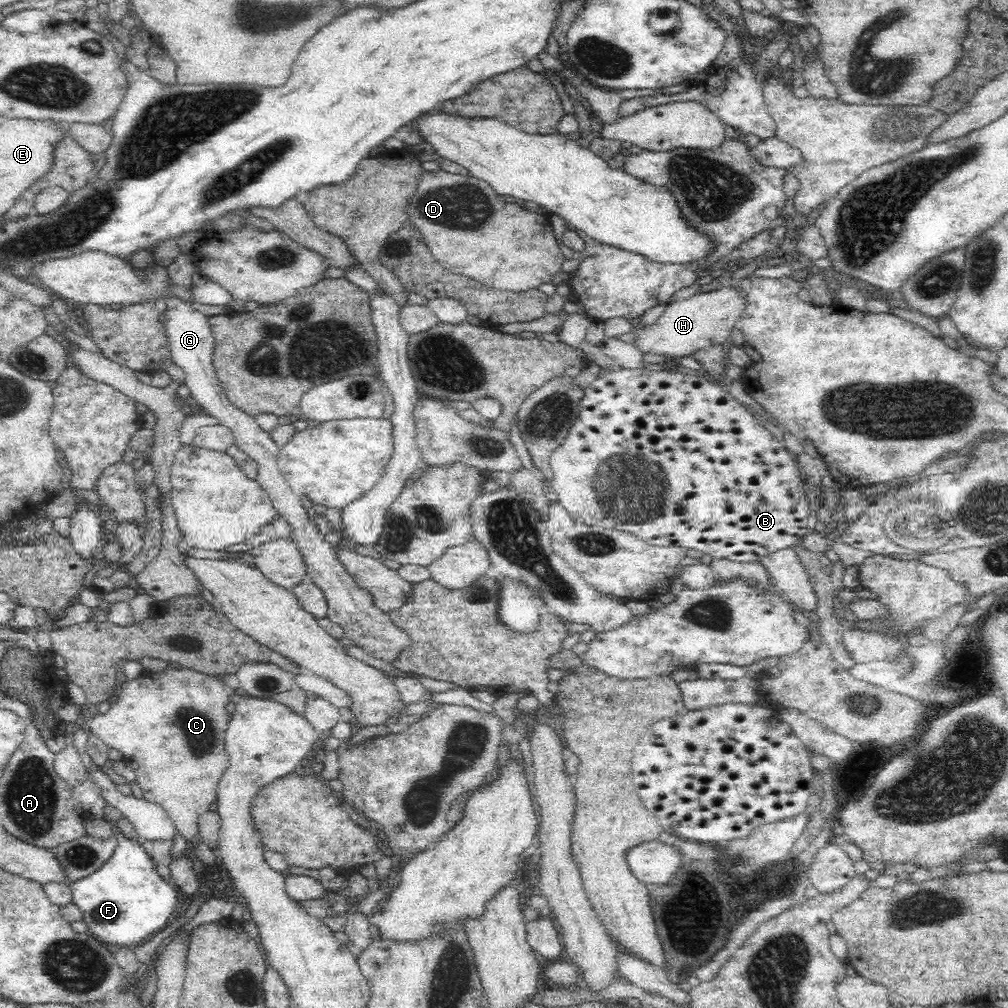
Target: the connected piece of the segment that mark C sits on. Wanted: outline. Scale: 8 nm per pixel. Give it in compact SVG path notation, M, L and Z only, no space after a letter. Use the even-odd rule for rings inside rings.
M169 667L160 672L145 671L138 678L127 678L116 690L116 700L106 713L86 718L82 708L77 709L77 718L85 721L94 736L98 736L109 749L124 756L133 768L135 778L142 789L144 798L160 804L173 820L175 830L192 847L194 856L203 864L214 866L217 863L214 845L206 843L200 835L198 820L200 815L210 810L210 804L217 800L217 784L228 768L228 753L225 751L225 734L230 715L226 706L235 702L238 692L216 678L190 667Z

